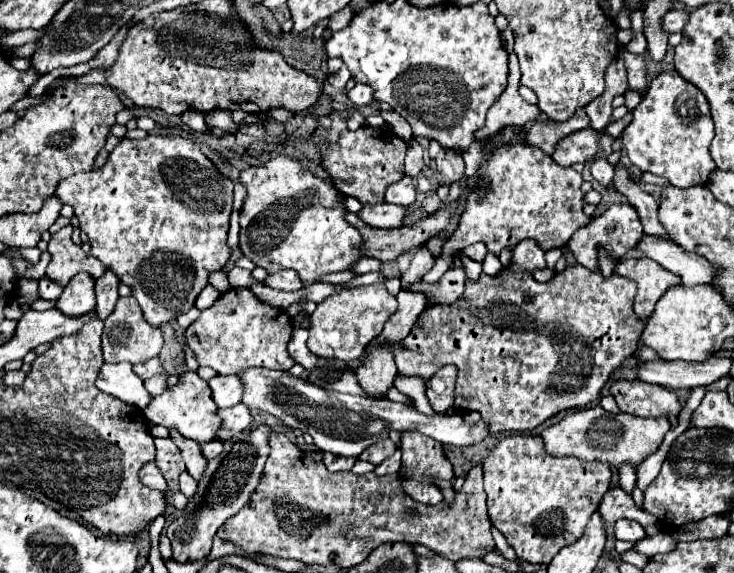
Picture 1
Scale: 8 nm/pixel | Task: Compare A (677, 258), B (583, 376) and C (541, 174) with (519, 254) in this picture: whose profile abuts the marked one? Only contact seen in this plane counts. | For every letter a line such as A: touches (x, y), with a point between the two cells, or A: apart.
A: apart
B: touches (518, 271)
C: touches (530, 239)

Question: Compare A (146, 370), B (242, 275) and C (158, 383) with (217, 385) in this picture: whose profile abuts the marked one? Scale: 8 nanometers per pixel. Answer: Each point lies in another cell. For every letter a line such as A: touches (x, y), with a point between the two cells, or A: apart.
A: apart
B: apart
C: apart

